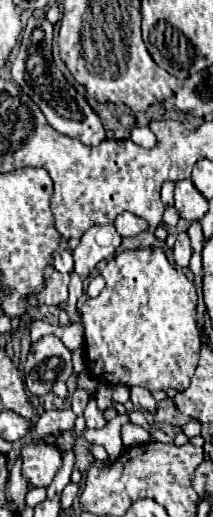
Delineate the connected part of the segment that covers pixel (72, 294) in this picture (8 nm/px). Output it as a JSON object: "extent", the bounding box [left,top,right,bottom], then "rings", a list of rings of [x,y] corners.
{"extent":[65,271,84,322],"rings":[[[75,271],[70,274],[68,293],[68,301],[65,310],[67,314],[70,314],[70,320],[72,320],[72,322],[78,322],[80,316],[78,316],[77,301],[78,298],[83,295],[84,289],[82,279]]]}

